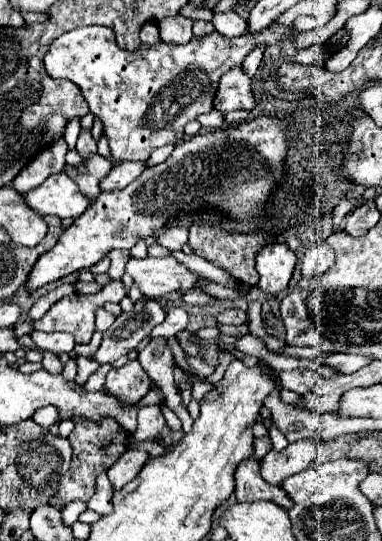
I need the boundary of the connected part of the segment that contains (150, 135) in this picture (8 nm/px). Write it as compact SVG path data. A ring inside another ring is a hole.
M298 17L294 21L294 29L286 29L284 25L272 25L256 35L240 35L228 39L220 33L210 33L206 37L194 37L186 45L168 45L160 41L156 47L142 45L140 51L124 51L116 45L114 31L102 25L78 27L74 31L64 33L56 39L48 53L44 55L44 67L54 79L68 79L76 83L90 107L90 113L102 121L104 135L108 137L112 155L122 161L146 161L154 149L178 143L184 135L184 125L200 113L212 111L212 101L218 89L218 81L222 73L230 71L234 65L240 65L244 57L258 45L274 45L282 35L310 31L322 27L326 21L320 17ZM176 77L188 77L188 81L196 81L196 101L192 105L184 105L180 109L180 117L172 121L172 125L148 125L144 117L148 117L148 109L152 109L152 101L156 101L156 93L164 89L164 85L172 85Z

